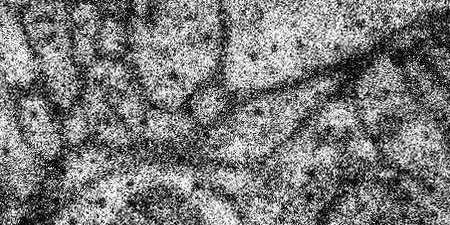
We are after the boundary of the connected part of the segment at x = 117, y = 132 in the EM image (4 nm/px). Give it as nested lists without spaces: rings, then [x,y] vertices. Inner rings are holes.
[[[100,56],[87,65],[82,76],[82,108],[95,139],[109,150],[128,148],[143,137],[142,122],[146,101],[136,74],[123,59]]]

